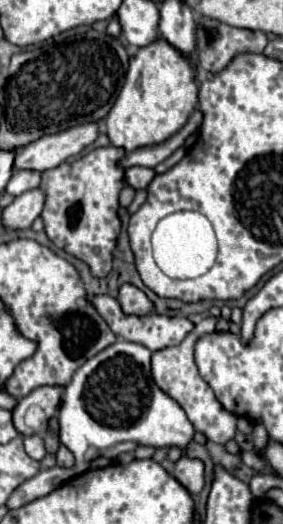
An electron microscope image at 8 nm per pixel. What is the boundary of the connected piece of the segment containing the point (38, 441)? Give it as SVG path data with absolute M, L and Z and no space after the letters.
M36 434L32 436L24 436L24 448L26 448L26 454L34 460L42 460L46 456L46 450L44 450L44 440Z

